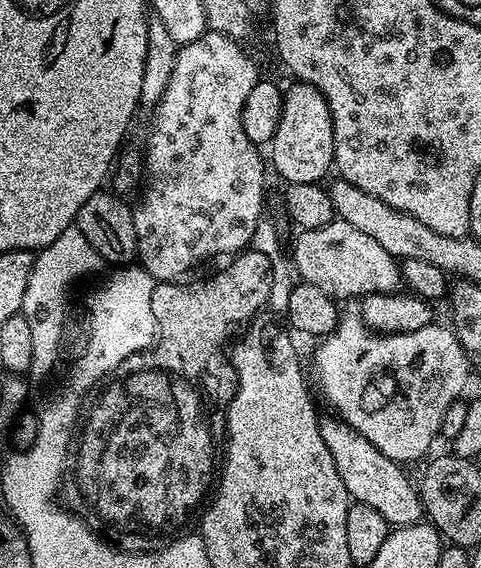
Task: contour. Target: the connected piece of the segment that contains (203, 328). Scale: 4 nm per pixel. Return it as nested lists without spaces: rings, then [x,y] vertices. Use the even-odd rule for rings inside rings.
[[[248,248],[238,255],[232,256],[231,261],[215,278],[212,279],[212,289],[208,291],[207,297],[203,297],[203,285],[199,281],[191,281],[188,285],[183,285],[182,280],[161,281],[156,284],[153,291],[151,306],[153,307],[153,319],[157,330],[157,340],[150,349],[143,350],[142,353],[135,353],[131,357],[126,357],[120,363],[117,372],[102,386],[103,394],[99,397],[99,402],[91,409],[91,414],[86,417],[81,425],[83,438],[78,438],[79,454],[75,457],[75,477],[79,480],[79,489],[83,492],[83,497],[104,517],[107,521],[112,521],[115,525],[140,525],[143,529],[160,529],[167,533],[170,529],[179,529],[191,516],[198,514],[204,508],[209,497],[209,485],[207,489],[207,476],[211,472],[216,472],[217,466],[222,462],[225,452],[225,438],[227,435],[227,408],[232,399],[235,398],[235,369],[231,365],[230,356],[219,346],[219,340],[223,337],[223,329],[235,329],[246,327],[260,314],[260,311],[267,305],[270,297],[270,288],[273,284],[273,271],[271,261],[263,255],[261,251]]]

